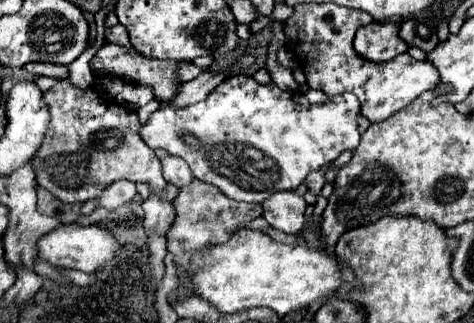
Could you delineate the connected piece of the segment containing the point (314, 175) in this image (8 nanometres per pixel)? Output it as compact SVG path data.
M317 170L317 172L311 172L307 178L305 178L305 184L309 188L309 192L313 194L319 194L323 184L325 184L325 172L323 170Z

